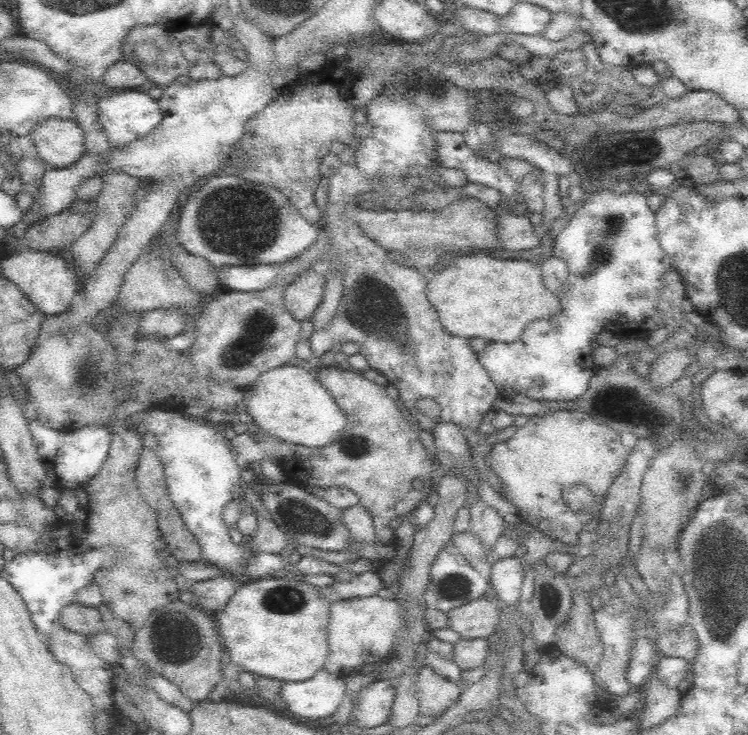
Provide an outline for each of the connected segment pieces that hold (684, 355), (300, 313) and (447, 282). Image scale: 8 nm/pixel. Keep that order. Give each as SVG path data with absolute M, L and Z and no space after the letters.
M672 348L658 354L656 360L650 362L652 372L648 380L658 388L666 390L672 382L688 378L688 366L692 364L692 354L688 348Z
M308 268L294 278L294 282L284 292L284 306L288 314L298 320L306 322L314 318L316 308L322 302L326 288L326 276L320 270Z
M472 250L472 254L458 254L448 258L444 262L444 270L436 272L436 276L428 282L426 294L444 330L462 336L466 340L470 340L472 336L486 336L490 340L502 340L502 342L518 340L526 324L534 320L548 320L564 312L560 298L550 290L546 290L546 284L542 284L542 274L538 264L526 260L500 260L494 258L492 252Z

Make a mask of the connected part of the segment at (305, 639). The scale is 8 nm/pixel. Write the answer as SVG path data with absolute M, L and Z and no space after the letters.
M258 578L252 582L242 582L234 596L230 596L226 606L212 616L218 622L218 634L222 636L222 644L230 656L232 666L238 666L244 672L252 672L254 676L264 676L282 682L302 682L322 670L330 656L330 604L332 602L322 596L320 588L310 586L306 582L296 582L288 578Z

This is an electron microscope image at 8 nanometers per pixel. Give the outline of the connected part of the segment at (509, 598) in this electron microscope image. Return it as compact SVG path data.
M494 558L494 562L490 562L486 570L488 584L504 606L516 606L520 602L526 570L520 558Z

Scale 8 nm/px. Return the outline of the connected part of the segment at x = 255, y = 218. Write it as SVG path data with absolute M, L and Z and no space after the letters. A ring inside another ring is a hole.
M230 172L216 174L208 182L200 184L190 196L186 196L176 212L176 242L182 244L188 252L206 258L216 270L220 266L254 266L254 264L268 264L268 266L280 266L286 260L294 260L310 244L314 244L322 230L314 224L310 224L302 212L290 200L280 192L278 188L270 188L264 184L252 184L248 180L242 180L238 176L232 176Z

